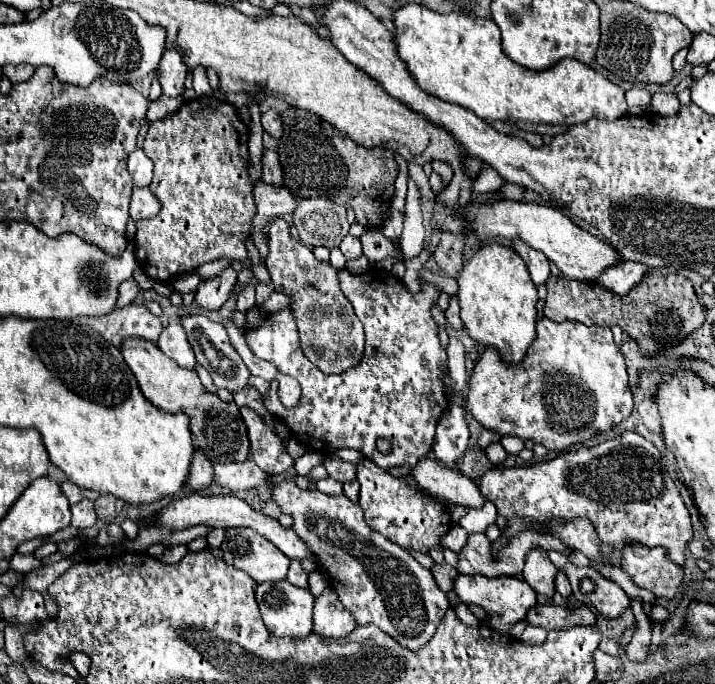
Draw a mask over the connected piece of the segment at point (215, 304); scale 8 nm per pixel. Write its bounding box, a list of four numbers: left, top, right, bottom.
[195,269,237,311]

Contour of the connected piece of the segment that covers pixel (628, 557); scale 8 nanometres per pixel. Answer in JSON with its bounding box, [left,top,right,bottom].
[619,545,683,599]

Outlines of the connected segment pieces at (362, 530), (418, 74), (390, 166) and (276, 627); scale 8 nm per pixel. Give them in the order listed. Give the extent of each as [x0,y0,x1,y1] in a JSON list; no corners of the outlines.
[[271,479,449,649],[393,3,627,125],[279,107,397,229],[255,579,315,637]]

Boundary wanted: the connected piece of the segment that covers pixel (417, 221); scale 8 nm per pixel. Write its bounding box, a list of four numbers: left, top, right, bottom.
[399,179,425,259]

